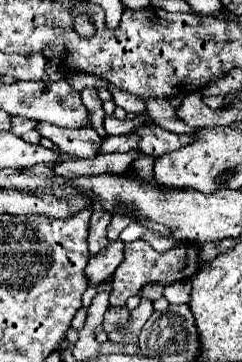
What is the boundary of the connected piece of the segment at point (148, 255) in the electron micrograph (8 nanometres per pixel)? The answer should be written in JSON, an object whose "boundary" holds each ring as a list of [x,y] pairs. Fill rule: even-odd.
{"boundary":[[[137,239],[126,243],[123,250],[123,262],[117,266],[113,274],[113,292],[111,292],[109,302],[111,306],[125,306],[127,298],[137,296],[137,292],[145,284],[171,284],[179,280],[189,280],[193,274],[197,274],[199,264],[201,264],[201,256],[199,256],[199,246],[195,244],[173,246],[171,250],[159,254],[144,240]],[[133,244],[138,246],[133,246]]]}

